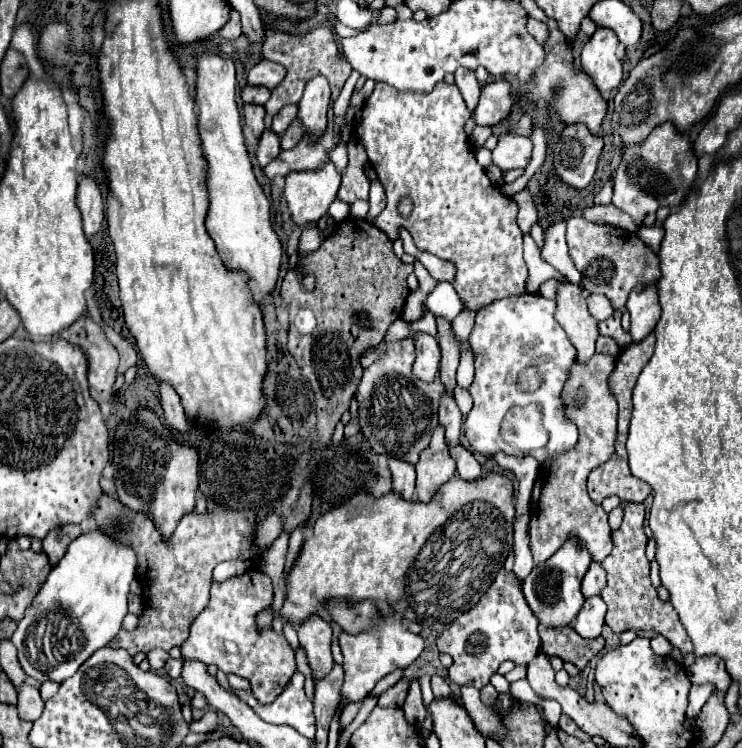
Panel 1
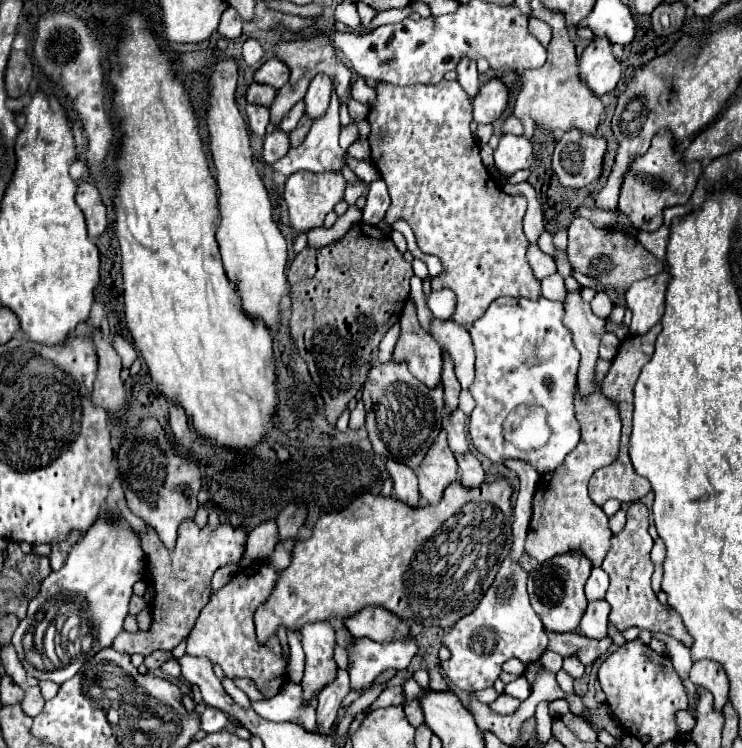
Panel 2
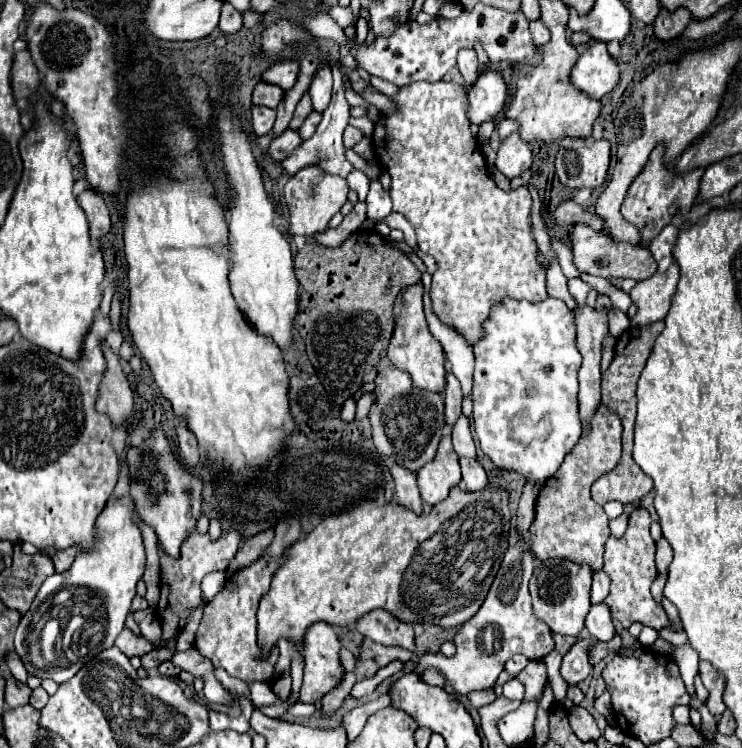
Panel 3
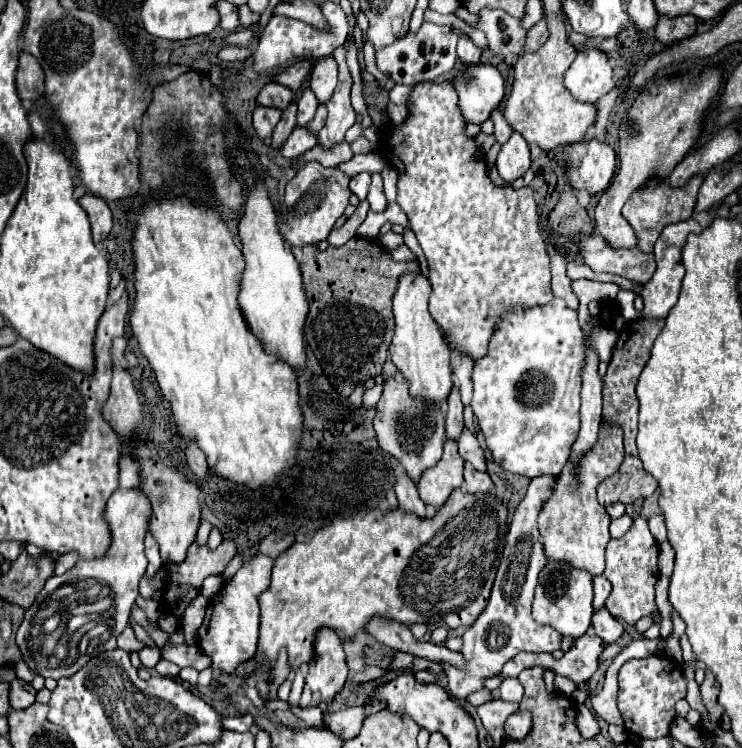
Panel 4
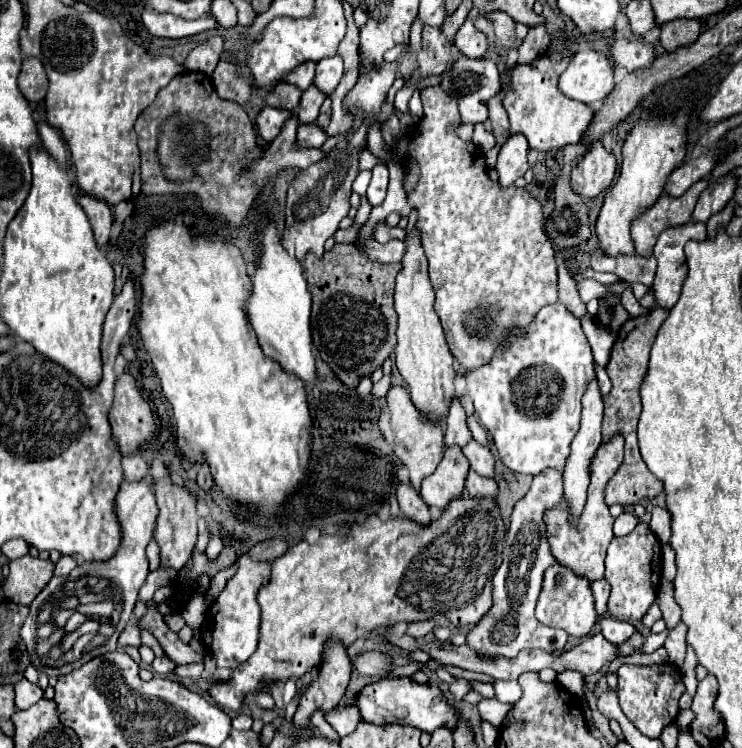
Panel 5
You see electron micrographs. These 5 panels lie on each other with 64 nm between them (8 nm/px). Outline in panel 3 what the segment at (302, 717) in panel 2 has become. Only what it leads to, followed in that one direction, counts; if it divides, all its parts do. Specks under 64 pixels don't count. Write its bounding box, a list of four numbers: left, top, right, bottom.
[258,692,298,718]

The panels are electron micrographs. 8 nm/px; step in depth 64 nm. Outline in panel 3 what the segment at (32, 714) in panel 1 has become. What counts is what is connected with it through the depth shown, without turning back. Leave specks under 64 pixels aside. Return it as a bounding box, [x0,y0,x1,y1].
[28,686,48,710]

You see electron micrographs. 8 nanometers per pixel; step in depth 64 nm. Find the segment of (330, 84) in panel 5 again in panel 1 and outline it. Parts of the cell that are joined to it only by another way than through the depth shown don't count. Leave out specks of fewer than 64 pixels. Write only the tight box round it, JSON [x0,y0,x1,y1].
[298,76,330,138]

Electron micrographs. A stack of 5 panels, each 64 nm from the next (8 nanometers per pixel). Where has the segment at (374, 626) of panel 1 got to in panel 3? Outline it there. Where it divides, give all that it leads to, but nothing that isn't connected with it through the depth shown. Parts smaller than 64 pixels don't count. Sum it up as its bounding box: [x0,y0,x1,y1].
[356,640,412,682]

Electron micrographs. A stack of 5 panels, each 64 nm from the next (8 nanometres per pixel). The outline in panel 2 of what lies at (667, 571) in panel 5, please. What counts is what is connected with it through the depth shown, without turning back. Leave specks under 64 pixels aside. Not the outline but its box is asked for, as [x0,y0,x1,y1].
[650,538,666,565]

